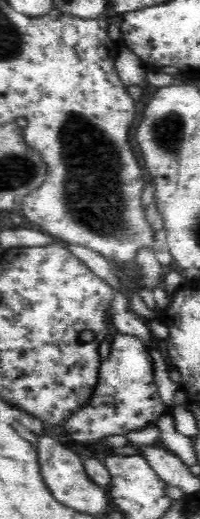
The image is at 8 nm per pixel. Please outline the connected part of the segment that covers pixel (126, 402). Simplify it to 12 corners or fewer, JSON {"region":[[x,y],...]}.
{"region":[[117,333],[75,442],[126,435],[168,413],[143,339]]}

